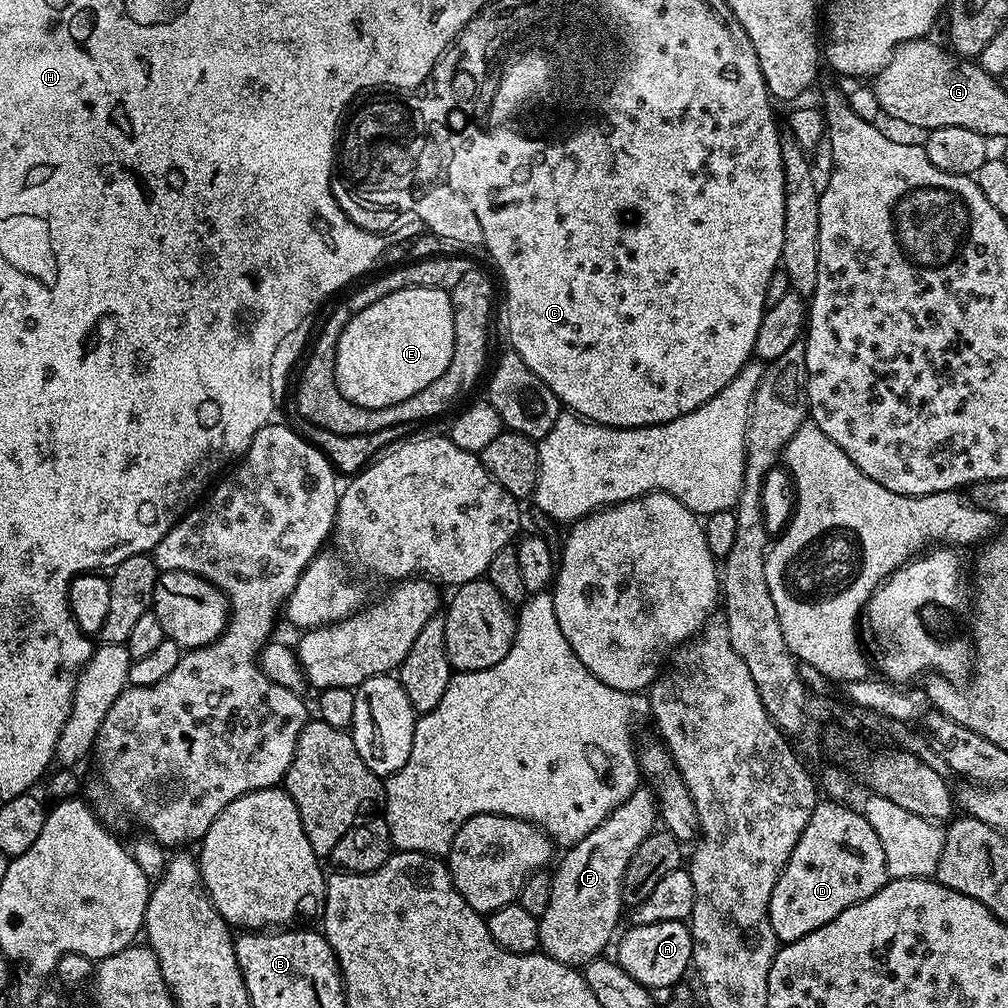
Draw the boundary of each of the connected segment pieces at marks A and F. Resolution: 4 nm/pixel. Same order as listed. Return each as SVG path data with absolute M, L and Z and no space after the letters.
M663 920L653 924L635 924L615 945L616 963L634 978L643 988L675 988L685 979L683 977L692 968L692 930L685 921Z
M647 786L637 787L633 796L615 808L586 838L571 845L568 852L555 865L556 872L551 873L552 889L550 890L550 906L546 906L546 914L538 917L540 921L540 948L545 956L554 958L563 964L583 966L597 959L608 943L611 945L612 931L620 920L620 908L624 903L624 875L626 866L630 866L630 858L634 858L634 850L642 846L642 842L658 828L658 805L656 793Z

